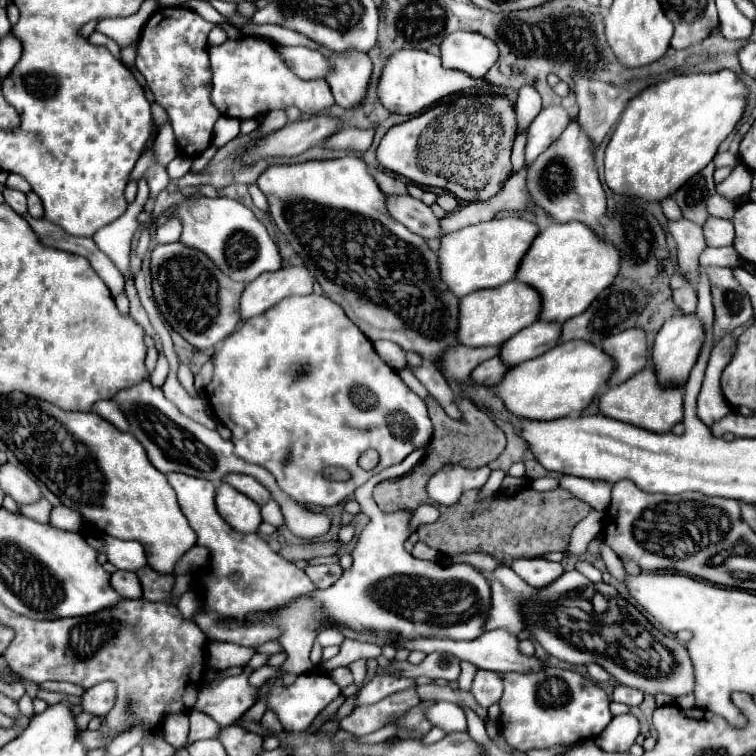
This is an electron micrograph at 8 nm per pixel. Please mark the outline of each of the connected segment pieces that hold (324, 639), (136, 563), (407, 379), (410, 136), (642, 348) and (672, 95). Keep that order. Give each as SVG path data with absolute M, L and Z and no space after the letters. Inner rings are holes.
M328 628L328 630L324 630L324 632L320 632L318 634L318 638L316 638L322 646L332 646L332 644L342 644L342 640L344 640L344 636L338 632L338 630L334 630L334 628Z
M104 536L102 552L108 556L108 562L112 562L120 570L138 570L146 566L146 556L142 550L142 544L136 540L118 540L114 536Z
M408 368L400 370L400 372L398 372L398 376L400 376L400 378L402 378L402 382L404 382L404 384L406 384L410 390L414 390L414 392L416 392L420 398L426 398L426 396L428 396L426 388L424 388L424 386L422 386L422 384L420 384L416 378L414 378L414 374L412 374Z
M460 94L452 102L438 104L420 116L392 126L380 146L378 162L410 182L438 184L466 202L496 196L512 174L512 144L516 138L516 108L500 94Z
M638 328L624 330L602 342L602 350L614 358L614 372L608 384L620 384L646 368L646 336Z
M720 70L716 74L674 74L658 84L644 88L636 94L606 146L604 158L604 178L612 192L622 196L634 196L644 202L662 202L664 198L676 194L684 182L708 166L720 146L720 142L734 130L736 122L742 118L748 88L730 70Z

